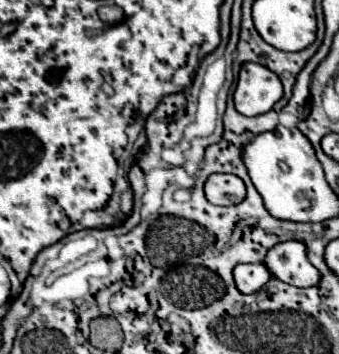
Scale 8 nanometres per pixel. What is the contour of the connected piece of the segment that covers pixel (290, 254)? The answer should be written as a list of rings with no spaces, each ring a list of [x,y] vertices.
[[[307,247],[279,249],[279,279],[295,287],[313,287],[319,283],[319,271],[307,259]]]

